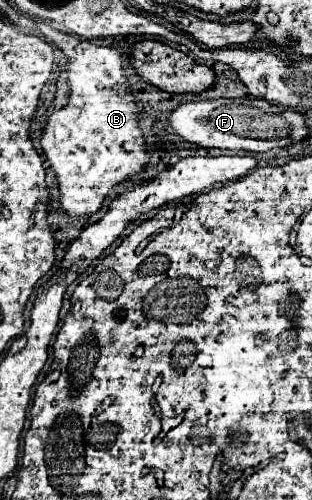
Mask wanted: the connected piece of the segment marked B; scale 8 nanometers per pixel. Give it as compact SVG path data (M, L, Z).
M57 35L55 41L61 43L61 51L69 57L67 71L69 71L71 97L69 97L69 103L61 111L49 117L47 129L43 131L43 137L41 137L41 147L59 179L61 209L69 213L71 217L81 217L81 215L97 213L103 207L103 201L111 195L115 185L145 171L149 167L149 153L147 153L145 137L139 129L141 111L135 105L135 97L129 89L127 73L123 71L123 55L117 49L101 47L87 39L79 39L77 35L65 35L65 39Z

